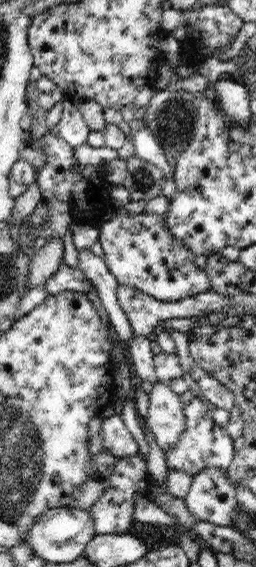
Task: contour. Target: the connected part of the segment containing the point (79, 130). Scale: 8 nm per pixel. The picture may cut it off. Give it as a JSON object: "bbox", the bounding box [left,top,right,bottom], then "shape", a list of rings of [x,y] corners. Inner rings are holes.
{"bbox":[56,98,90,148],"shape":[[[64,98],[63,105],[65,108],[62,112],[62,118],[58,120],[56,130],[59,136],[74,148],[84,146],[88,140],[90,129],[84,121],[83,115],[79,110],[79,103],[72,102],[68,104],[68,98]]]}

